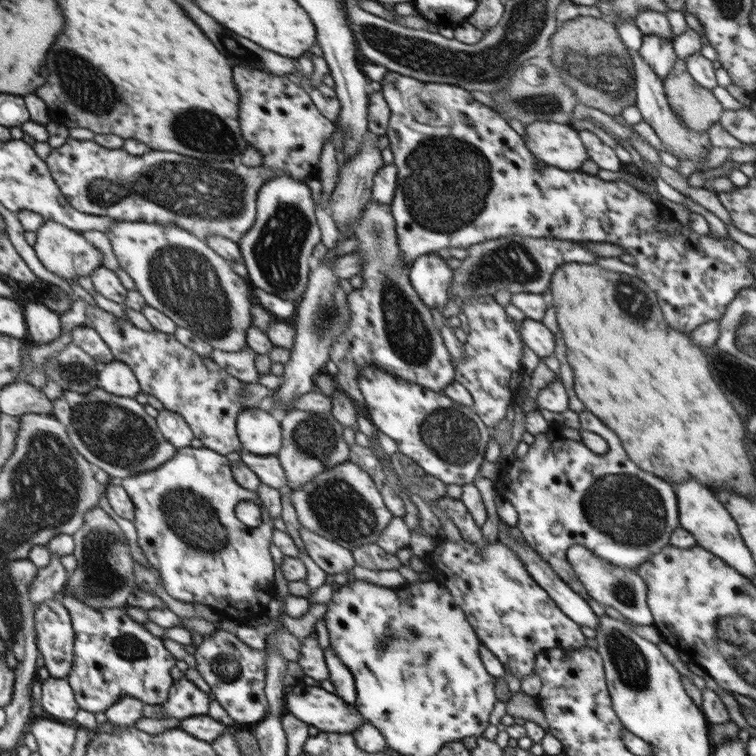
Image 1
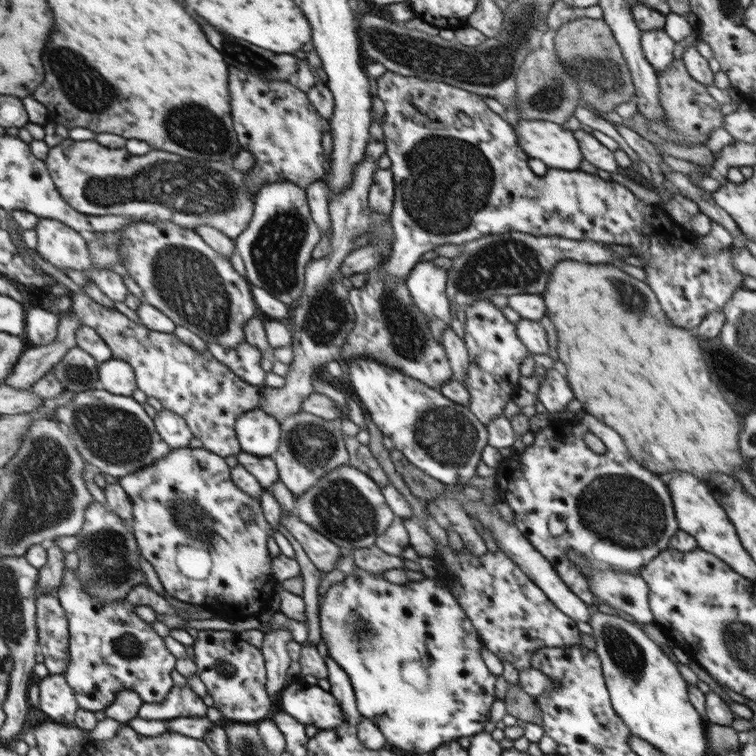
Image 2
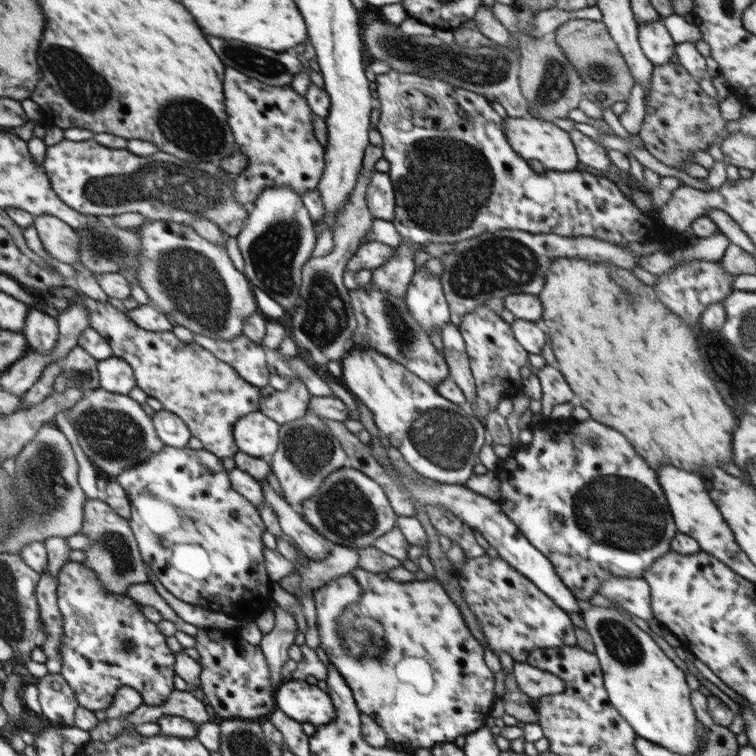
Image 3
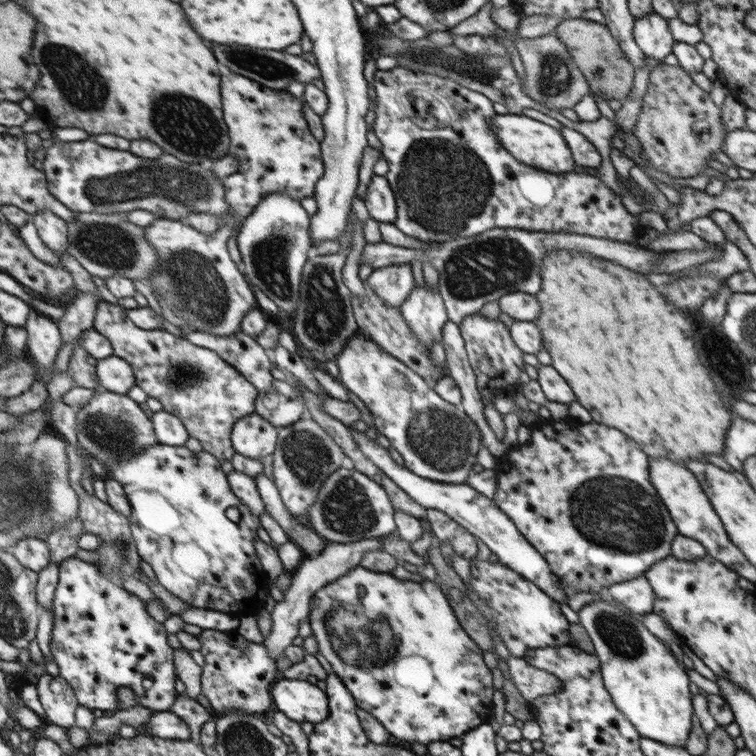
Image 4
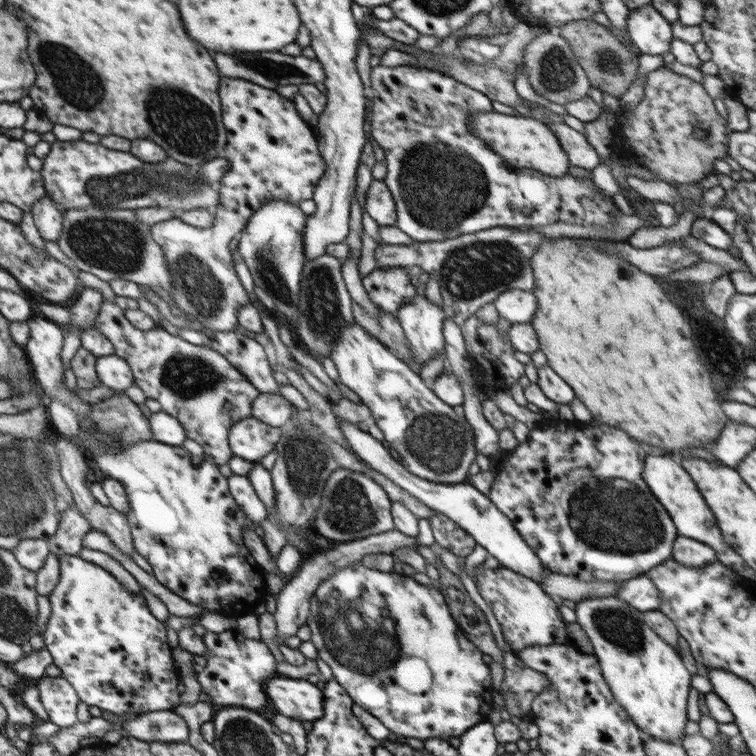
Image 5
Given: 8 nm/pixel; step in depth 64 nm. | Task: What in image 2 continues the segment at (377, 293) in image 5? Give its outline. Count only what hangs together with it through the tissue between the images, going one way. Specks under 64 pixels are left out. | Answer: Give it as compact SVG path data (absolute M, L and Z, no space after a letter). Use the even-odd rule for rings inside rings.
M386 71L381 77L377 78L379 88L379 97L382 100L382 109L384 111L384 121L382 121L382 130L384 130L383 142L386 143L385 153L392 161L391 171L394 176L394 192L393 208L390 214L390 223L394 231L394 240L392 242L392 254L390 259L384 264L384 272L396 282L404 282L408 278L408 274L412 272L412 268L418 264L422 255L429 250L434 250L436 246L442 244L455 244L461 246L488 234L502 234L510 231L516 231L534 236L557 236L566 237L572 240L588 239L596 242L606 243L609 246L620 248L627 251L632 257L644 260L644 271L646 271L646 282L648 286L655 292L662 310L668 314L668 318L672 318L672 322L676 322L676 326L684 326L684 328L696 328L702 322L702 319L710 313L710 311L724 310L726 302L732 298L736 289L742 287L742 281L746 279L746 274L738 272L732 266L732 249L734 245L730 244L725 249L721 249L716 254L704 252L697 247L697 242L703 240L704 236L693 232L686 231L684 228L675 225L673 230L664 229L664 220L658 218L655 214L654 206L645 205L624 185L612 181L604 180L595 174L587 174L580 170L566 171L559 169L548 169L543 176L535 175L529 168L528 156L524 154L524 150L518 146L518 138L514 132L514 128L510 126L508 120L502 119L500 115L492 111L481 95L477 95L460 87L450 86L448 83L438 81L427 81L420 77L405 77L403 74L396 74L392 71Z

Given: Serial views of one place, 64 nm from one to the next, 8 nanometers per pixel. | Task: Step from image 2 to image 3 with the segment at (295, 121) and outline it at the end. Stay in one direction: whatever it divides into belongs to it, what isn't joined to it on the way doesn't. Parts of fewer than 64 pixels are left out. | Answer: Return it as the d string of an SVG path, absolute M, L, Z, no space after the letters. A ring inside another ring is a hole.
M226 68L224 76L224 104L228 124L234 134L234 142L238 152L246 156L248 165L244 171L234 177L234 200L249 208L264 188L286 186L294 190L298 196L317 188L325 168L325 147L320 144L314 134L313 112L304 96L299 95L292 86L270 86L256 78L250 78L238 70Z

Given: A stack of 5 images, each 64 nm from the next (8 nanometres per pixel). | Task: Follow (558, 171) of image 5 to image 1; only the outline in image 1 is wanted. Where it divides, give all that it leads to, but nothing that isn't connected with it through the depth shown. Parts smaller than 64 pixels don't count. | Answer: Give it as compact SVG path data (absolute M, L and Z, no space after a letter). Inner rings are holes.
M536 121L525 126L523 140L528 150L544 165L564 171L579 171L584 160L590 158L570 124Z

